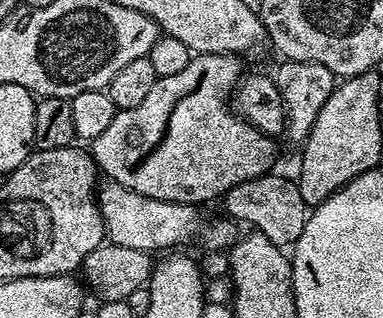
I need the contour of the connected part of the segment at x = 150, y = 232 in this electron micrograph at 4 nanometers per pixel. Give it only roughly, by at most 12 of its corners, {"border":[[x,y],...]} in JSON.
{"border":[[107,181],[103,230],[125,249],[167,253],[200,239],[226,252],[230,217],[202,219],[194,203],[145,197]]}

